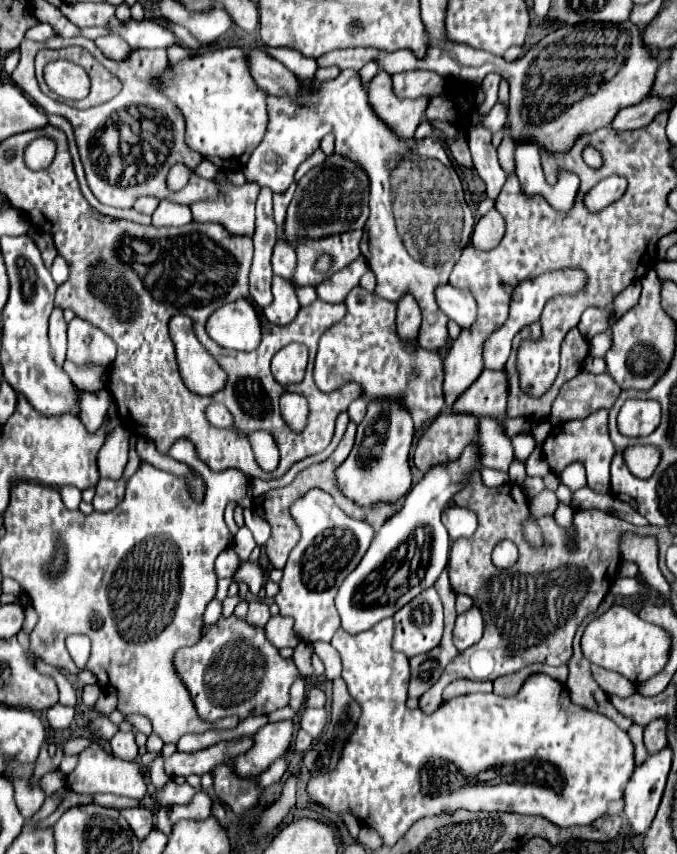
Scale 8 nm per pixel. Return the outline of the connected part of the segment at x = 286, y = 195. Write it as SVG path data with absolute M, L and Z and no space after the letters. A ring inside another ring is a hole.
M292 184L292 186L290 186L286 192L274 193L274 222L276 222L276 226L278 226L278 232L284 232L284 222L286 222L286 208L288 208L288 204L290 204L290 200L292 200L294 186L296 186L296 184Z

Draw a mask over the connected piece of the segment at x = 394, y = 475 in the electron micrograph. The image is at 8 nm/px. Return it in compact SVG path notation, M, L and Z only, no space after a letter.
M370 402L364 420L358 424L356 442L354 442L350 456L336 468L336 484L340 492L348 500L358 504L360 508L372 508L380 502L396 504L402 496L408 494L412 486L412 474L410 474L410 464L408 464L412 440L414 440L414 426L412 426L412 418L408 416L408 412L400 412L396 404L372 404Z

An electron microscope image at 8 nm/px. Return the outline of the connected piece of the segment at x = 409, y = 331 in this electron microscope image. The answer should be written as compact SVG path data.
M404 294L396 302L396 324L402 340L414 340L420 328L420 306L412 294Z

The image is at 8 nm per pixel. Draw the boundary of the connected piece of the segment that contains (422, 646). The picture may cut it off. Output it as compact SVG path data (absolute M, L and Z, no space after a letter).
M434 588L424 590L394 614L396 634L392 646L406 656L430 652L440 644L444 630L442 602Z

